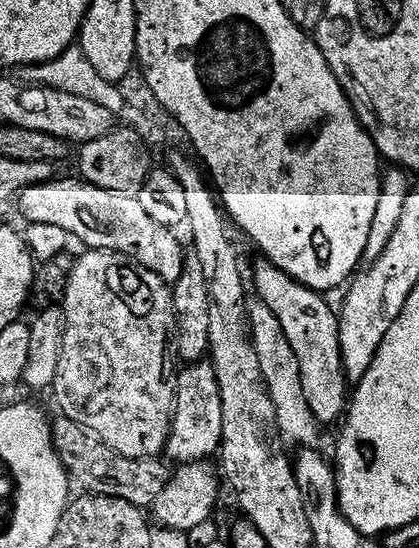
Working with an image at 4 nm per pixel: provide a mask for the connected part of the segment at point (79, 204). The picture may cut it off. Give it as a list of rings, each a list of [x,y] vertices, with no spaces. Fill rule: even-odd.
[[[78,177],[60,179],[38,183],[19,192],[16,204],[27,224],[60,227],[76,241],[82,241],[85,248],[128,256],[168,284],[173,285],[180,279],[185,267],[186,250],[175,236],[175,230],[157,223],[144,210],[135,194],[102,189]]]

